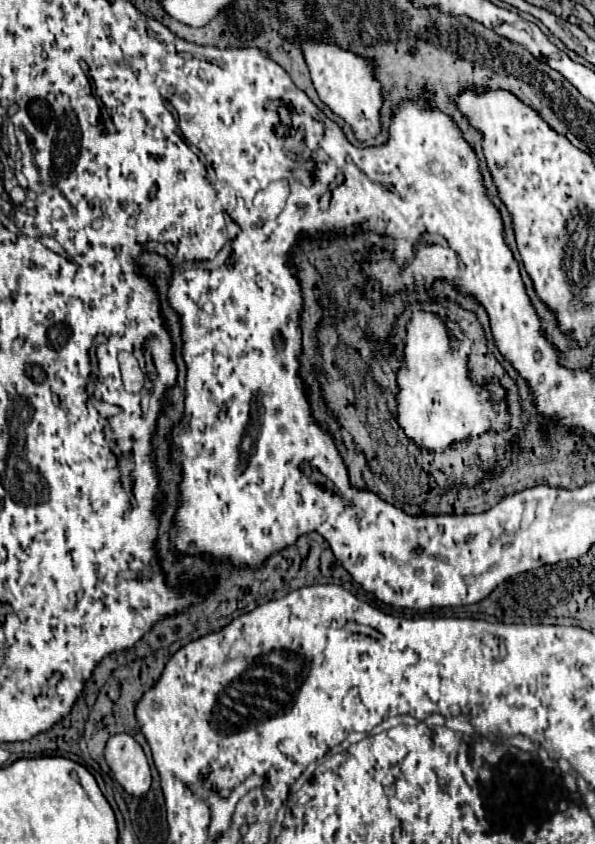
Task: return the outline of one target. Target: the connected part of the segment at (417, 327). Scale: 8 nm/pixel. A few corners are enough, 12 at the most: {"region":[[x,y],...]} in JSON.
{"region":[[415,311],[397,373],[405,435],[423,449],[505,429],[505,389],[449,349],[463,323]]}

